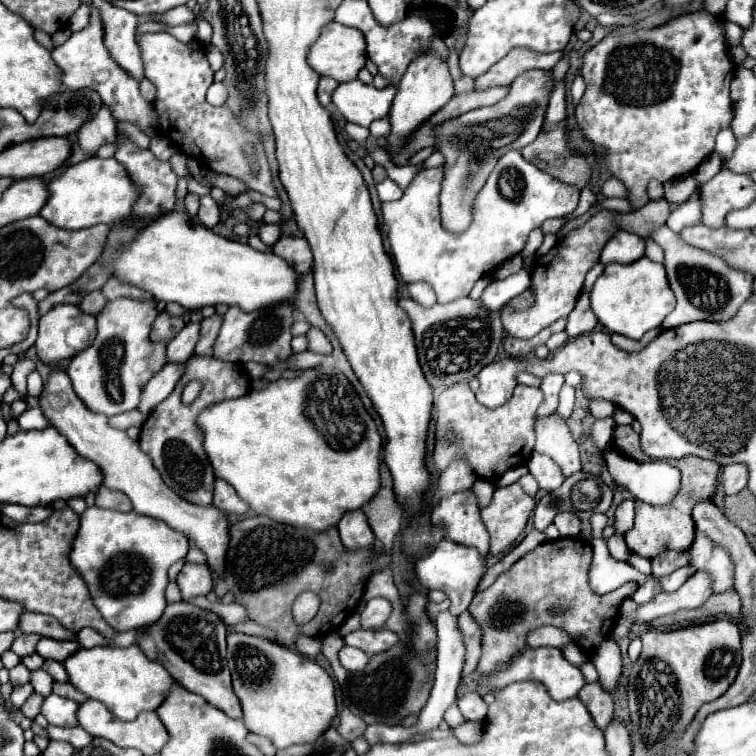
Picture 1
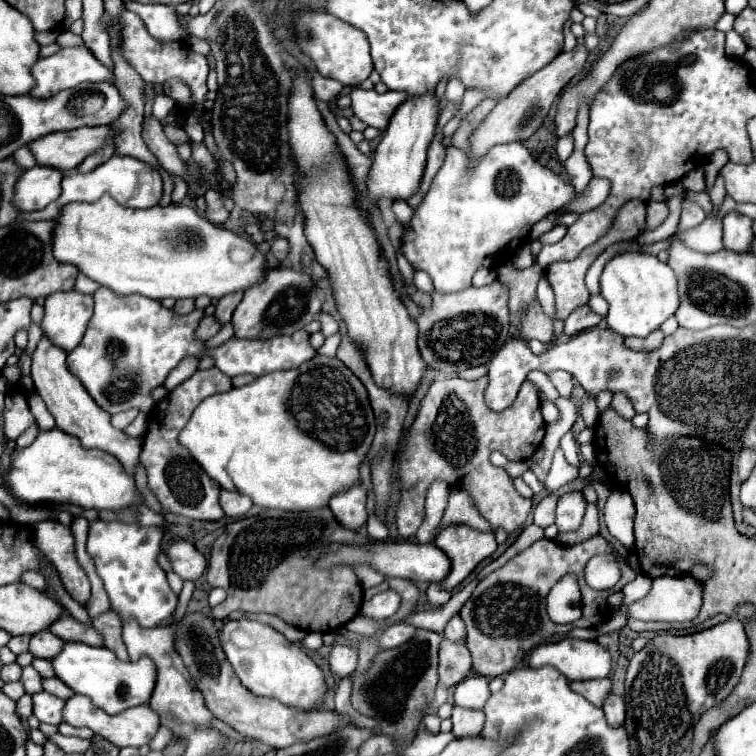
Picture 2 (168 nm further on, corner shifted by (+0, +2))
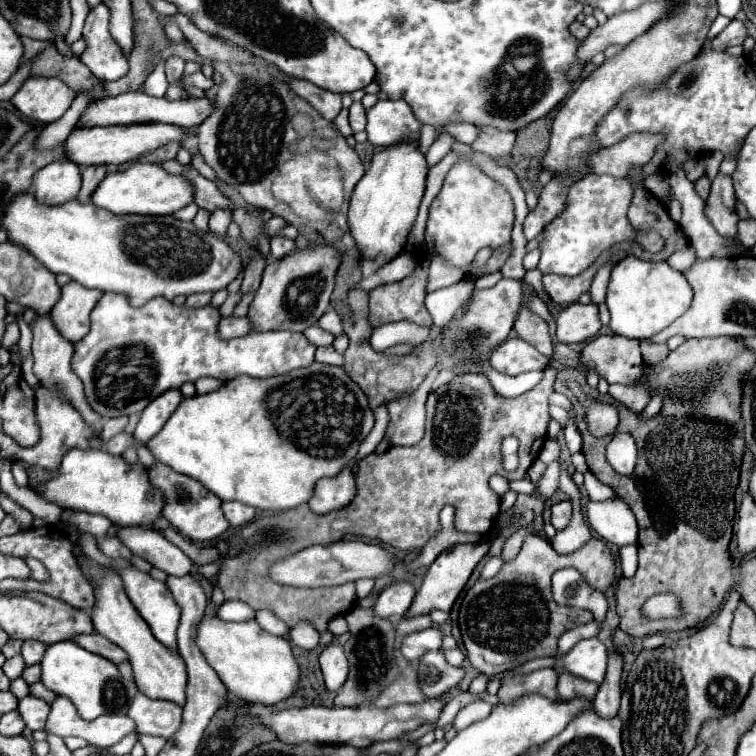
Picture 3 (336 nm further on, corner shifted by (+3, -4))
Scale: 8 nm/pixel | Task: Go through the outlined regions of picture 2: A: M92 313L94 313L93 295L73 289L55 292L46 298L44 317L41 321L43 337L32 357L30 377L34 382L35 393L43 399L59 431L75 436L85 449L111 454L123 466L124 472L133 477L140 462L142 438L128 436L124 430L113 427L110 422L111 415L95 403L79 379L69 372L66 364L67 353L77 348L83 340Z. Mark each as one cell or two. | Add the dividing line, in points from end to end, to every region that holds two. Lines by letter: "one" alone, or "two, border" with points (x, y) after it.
A: two, border (43, 336), (56, 345), (68, 352)

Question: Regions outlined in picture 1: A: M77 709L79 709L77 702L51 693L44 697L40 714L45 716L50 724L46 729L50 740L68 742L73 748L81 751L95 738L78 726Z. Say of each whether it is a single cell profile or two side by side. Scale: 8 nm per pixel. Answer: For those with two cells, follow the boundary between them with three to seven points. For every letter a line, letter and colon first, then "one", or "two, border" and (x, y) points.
A: two, border (50, 725), (64, 726), (77, 726)

